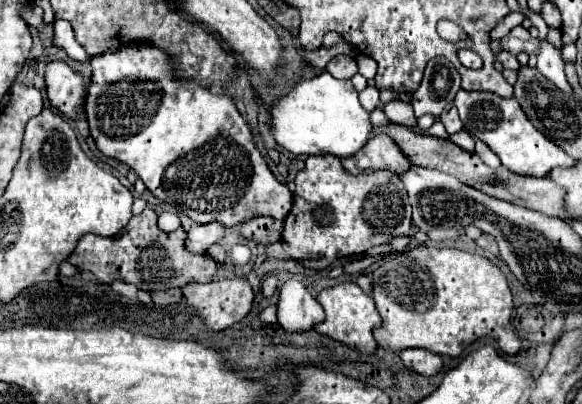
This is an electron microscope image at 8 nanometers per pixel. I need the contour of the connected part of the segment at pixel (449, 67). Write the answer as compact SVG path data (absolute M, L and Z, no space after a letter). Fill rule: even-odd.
M436 61L428 63L424 79L418 91L412 95L414 115L420 117L424 113L430 113L438 117L442 109L448 103L452 103L458 89L460 89L460 75L452 63L440 63L438 67Z

